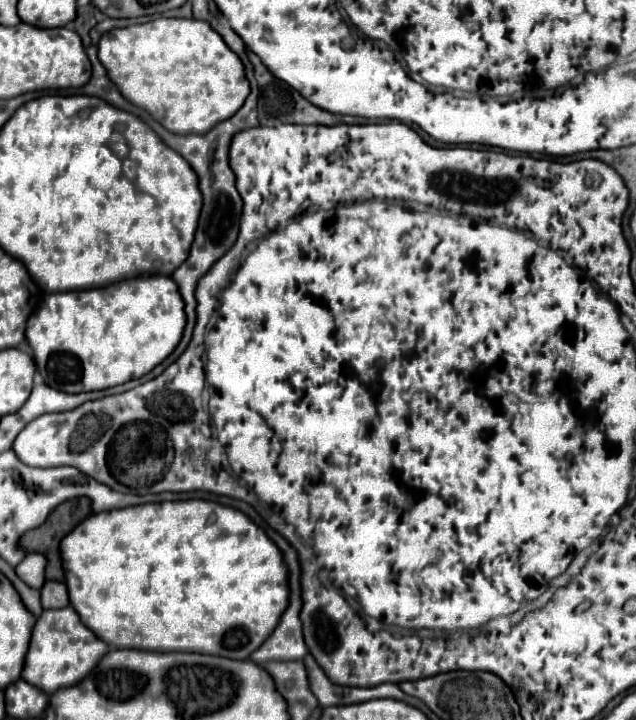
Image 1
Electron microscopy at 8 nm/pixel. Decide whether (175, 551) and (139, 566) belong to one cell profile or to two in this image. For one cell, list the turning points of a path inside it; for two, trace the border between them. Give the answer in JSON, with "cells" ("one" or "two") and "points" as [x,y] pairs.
{"cells":"one","points":[[139,564]]}

